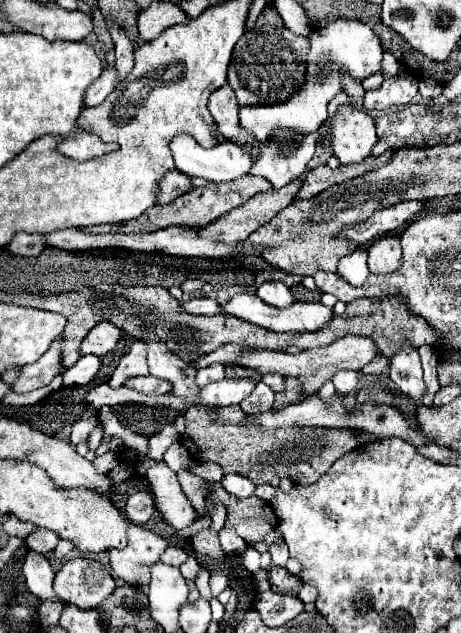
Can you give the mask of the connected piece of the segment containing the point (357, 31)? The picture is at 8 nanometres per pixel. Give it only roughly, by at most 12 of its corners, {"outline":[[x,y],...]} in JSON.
{"outline":[[338,18],[310,34],[304,86],[286,102],[240,108],[264,144],[274,130],[314,132],[342,90],[340,68],[382,72],[370,26]]}

